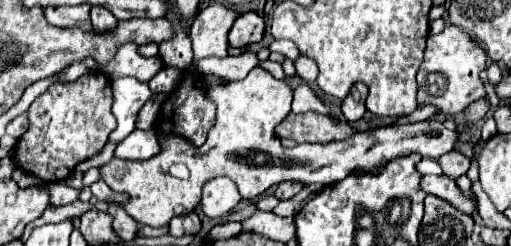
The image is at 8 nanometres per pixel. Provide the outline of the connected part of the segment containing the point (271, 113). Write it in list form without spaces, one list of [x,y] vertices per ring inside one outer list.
[[[251,69],[251,73],[241,81],[229,81],[221,85],[219,77],[205,77],[205,87],[209,97],[217,105],[217,121],[209,131],[209,137],[201,149],[195,149],[183,137],[159,135],[161,153],[147,161],[127,161],[111,159],[101,165],[101,179],[117,193],[127,193],[129,199],[123,207],[137,223],[149,227],[167,227],[167,221],[175,215],[191,213],[199,205],[201,187],[211,177],[227,175],[235,181],[241,197],[253,199],[265,193],[271,185],[283,181],[295,181],[305,187],[309,185],[329,185],[349,177],[353,171],[375,173],[389,161],[419,153],[421,157],[439,159],[441,155],[455,149],[459,133],[443,127],[437,119],[427,119],[421,123],[387,125],[371,131],[355,131],[343,141],[329,143],[301,143],[295,149],[287,149],[275,137],[275,127],[291,111],[293,91],[285,81],[275,79],[263,69]]]

